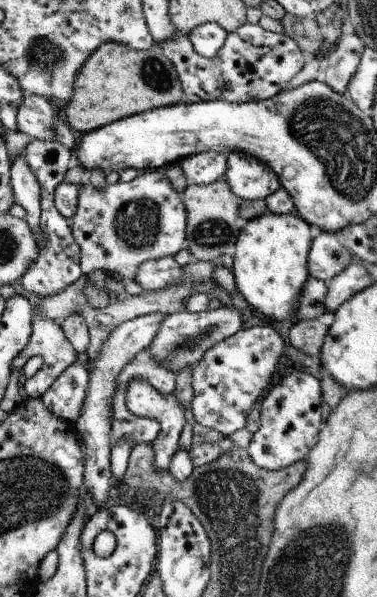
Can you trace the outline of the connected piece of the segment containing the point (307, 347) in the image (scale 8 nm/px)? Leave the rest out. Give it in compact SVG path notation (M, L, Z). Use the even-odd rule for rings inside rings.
M297 319L288 333L288 343L305 355L320 357L328 329L328 326L317 319Z

